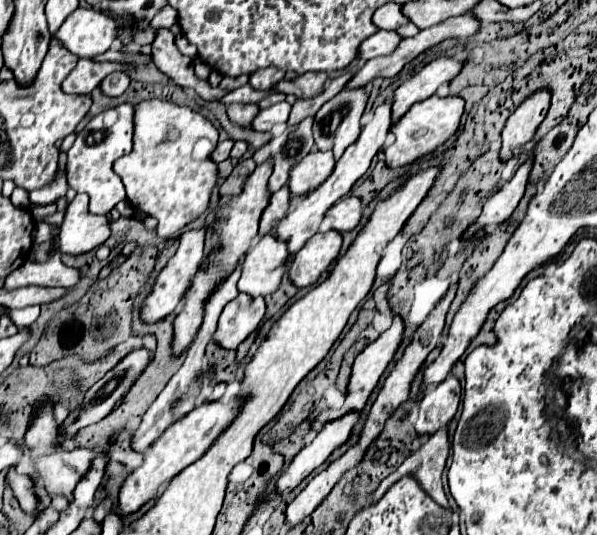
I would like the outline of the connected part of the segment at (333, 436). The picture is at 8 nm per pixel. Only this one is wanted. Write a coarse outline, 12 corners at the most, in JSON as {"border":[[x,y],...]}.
{"border":[[358,412],[332,422],[280,474],[276,494],[294,490],[342,446]]}

